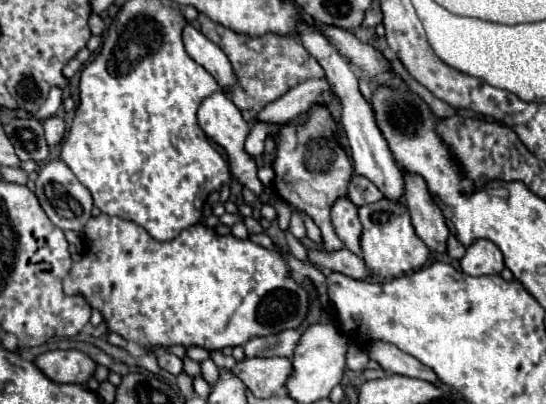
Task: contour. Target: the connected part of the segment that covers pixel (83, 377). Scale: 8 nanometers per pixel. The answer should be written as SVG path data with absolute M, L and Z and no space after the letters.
M48 351L36 357L34 363L56 383L86 385L96 369L96 363L80 351Z

